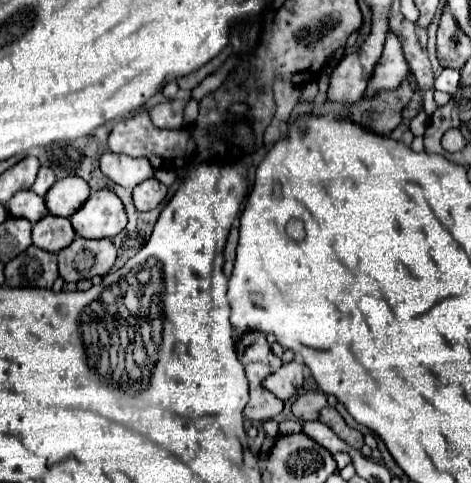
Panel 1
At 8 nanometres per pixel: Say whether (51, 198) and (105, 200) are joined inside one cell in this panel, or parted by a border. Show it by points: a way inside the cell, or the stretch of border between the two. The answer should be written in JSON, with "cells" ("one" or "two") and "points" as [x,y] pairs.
{"cells":"two","points":[[70,218],[88,200],[88,197],[90,196],[91,192]]}

